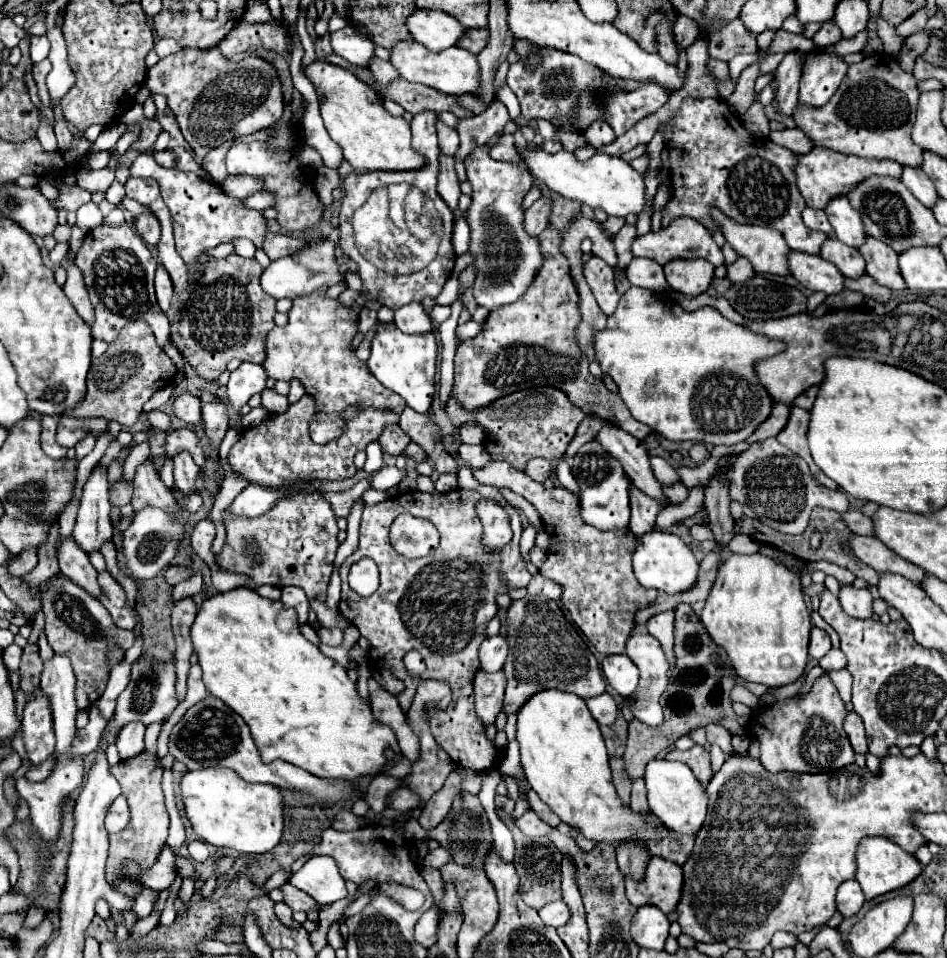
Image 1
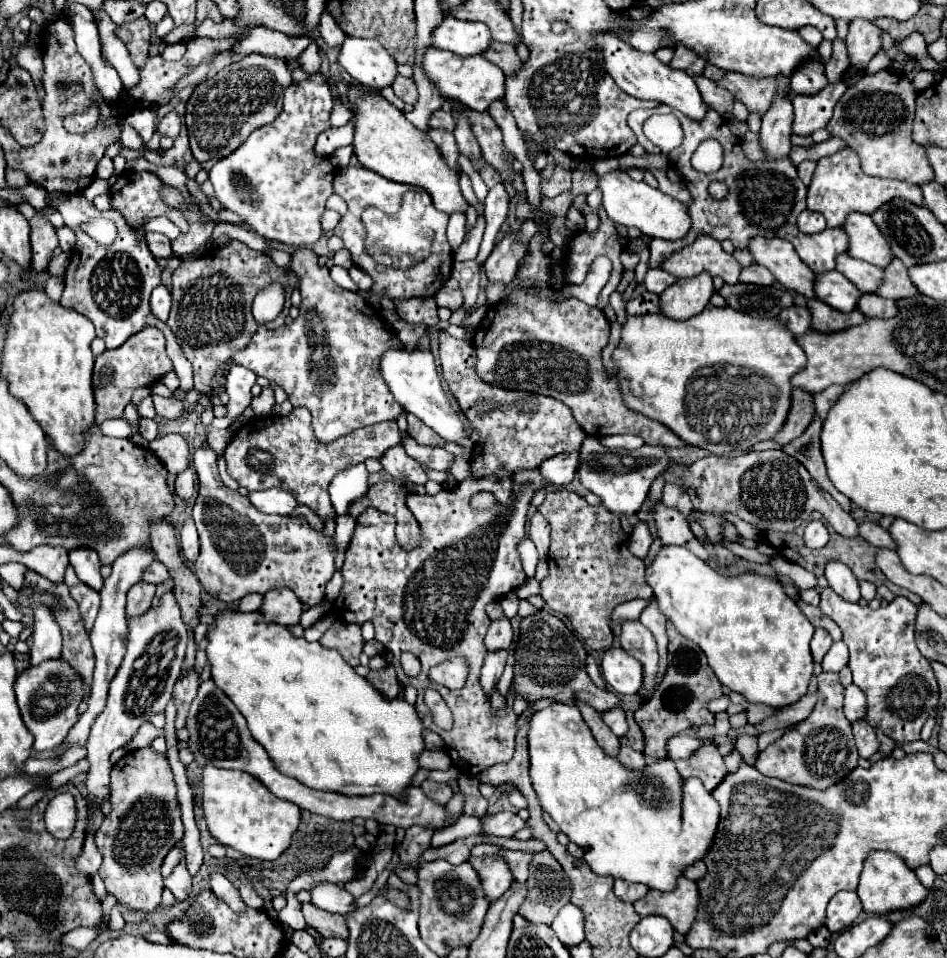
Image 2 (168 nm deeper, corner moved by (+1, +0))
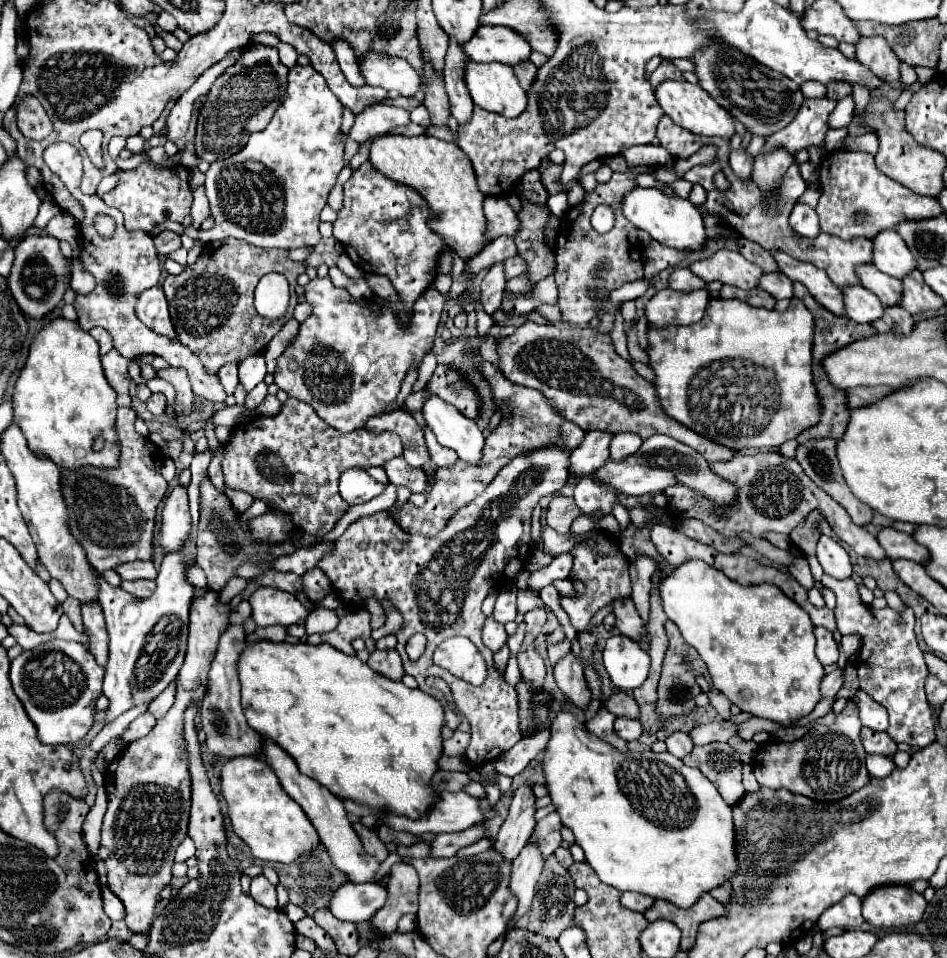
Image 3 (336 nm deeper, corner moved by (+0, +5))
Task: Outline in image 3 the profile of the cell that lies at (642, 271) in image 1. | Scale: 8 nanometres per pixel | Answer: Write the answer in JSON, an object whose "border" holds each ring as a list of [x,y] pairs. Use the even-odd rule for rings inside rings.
{"border":[[[675,268],[673,274],[669,276],[669,288],[679,290],[679,292],[693,292],[701,288],[707,290],[707,284],[701,278],[693,276],[689,268]]]}

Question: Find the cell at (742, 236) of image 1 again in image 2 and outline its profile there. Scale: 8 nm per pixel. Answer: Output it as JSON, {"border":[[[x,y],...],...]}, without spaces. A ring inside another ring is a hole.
{"border":[[[750,239],[748,251],[758,265],[764,265],[786,289],[814,297],[814,273],[800,261],[792,243],[784,239]]]}

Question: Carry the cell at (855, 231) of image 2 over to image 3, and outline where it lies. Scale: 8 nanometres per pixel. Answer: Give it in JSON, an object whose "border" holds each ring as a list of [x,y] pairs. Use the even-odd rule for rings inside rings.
{"border":[[[893,230],[881,232],[873,238],[873,264],[881,272],[899,280],[905,278],[909,270],[917,270],[917,260],[913,260],[903,238]]]}

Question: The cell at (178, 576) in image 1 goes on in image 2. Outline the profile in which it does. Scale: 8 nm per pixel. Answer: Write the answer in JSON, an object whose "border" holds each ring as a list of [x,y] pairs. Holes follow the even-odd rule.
{"border":[[[154,561],[154,563],[150,565],[150,569],[144,571],[144,581],[146,581],[146,583],[158,585],[158,583],[164,583],[168,577],[170,577],[170,575],[168,575],[168,569],[166,569],[160,561]]]}

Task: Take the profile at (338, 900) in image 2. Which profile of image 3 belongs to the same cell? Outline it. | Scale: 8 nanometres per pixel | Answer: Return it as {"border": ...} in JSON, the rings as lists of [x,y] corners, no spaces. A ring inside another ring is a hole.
{"border":[[[379,882],[371,884],[343,884],[331,898],[329,910],[335,918],[345,922],[367,922],[387,902],[387,888]]]}

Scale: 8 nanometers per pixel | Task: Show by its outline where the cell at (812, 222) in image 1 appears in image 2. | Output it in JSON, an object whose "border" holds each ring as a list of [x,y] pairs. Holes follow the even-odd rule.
{"border":[[[804,209],[800,215],[798,215],[798,229],[802,233],[820,233],[826,229],[826,219],[820,215],[820,213],[812,213],[808,209]]]}

